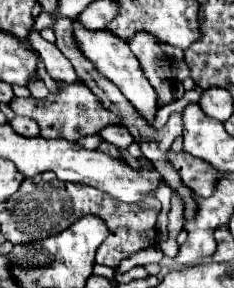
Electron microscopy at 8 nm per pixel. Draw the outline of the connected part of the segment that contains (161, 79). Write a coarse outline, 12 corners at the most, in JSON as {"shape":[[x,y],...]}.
{"shape":[[142,32],[128,42],[160,106],[172,102],[172,80],[156,38]]}

